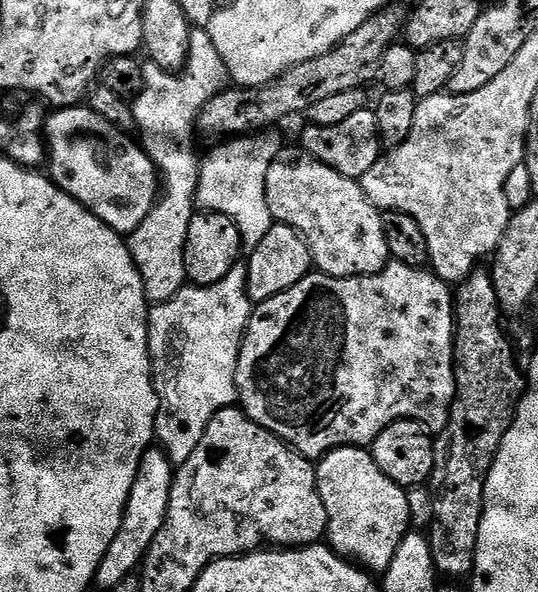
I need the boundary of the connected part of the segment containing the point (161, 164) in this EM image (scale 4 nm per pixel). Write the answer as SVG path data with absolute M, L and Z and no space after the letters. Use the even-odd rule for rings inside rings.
M207 30L193 31L188 63L181 71L167 72L148 62L143 65L143 72L144 89L135 98L132 113L136 119L139 143L156 164L162 191L144 224L127 237L126 243L142 278L148 303L154 305L174 298L174 294L186 286L186 230L190 230L198 204L196 191L202 159L201 153L196 153L196 119L210 98L229 87L230 77L226 62L222 62L222 54L218 54Z

